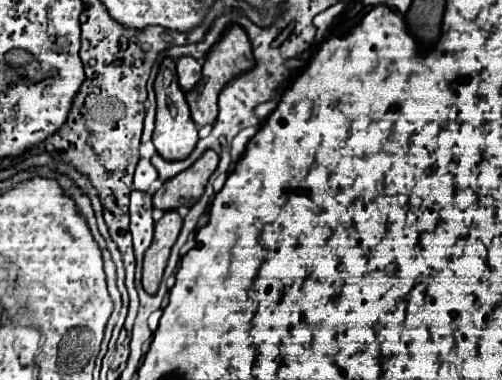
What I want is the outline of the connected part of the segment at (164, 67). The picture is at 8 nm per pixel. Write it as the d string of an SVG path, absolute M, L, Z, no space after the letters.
M163 57L159 65L159 73L155 79L155 95L157 95L157 119L153 131L153 145L163 159L185 159L193 151L199 137L197 137L197 127L189 115L185 93L177 83L175 61L171 57Z

